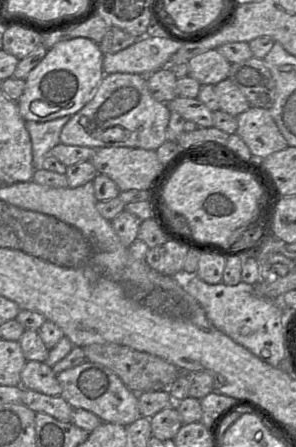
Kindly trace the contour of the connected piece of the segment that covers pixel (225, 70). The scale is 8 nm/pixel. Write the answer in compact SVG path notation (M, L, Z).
M211 49L192 57L188 61L189 76L201 85L216 85L228 78L231 63L218 52Z

